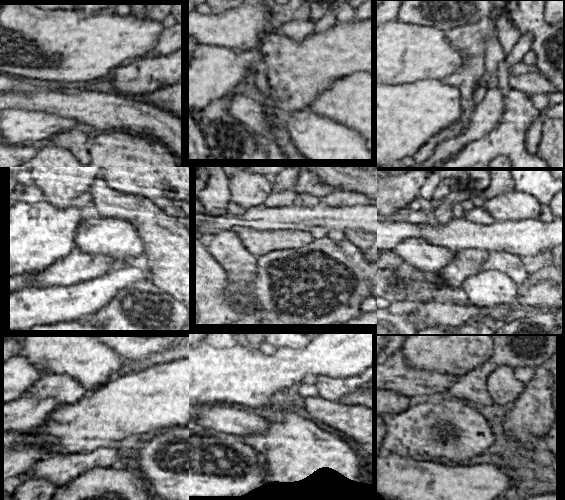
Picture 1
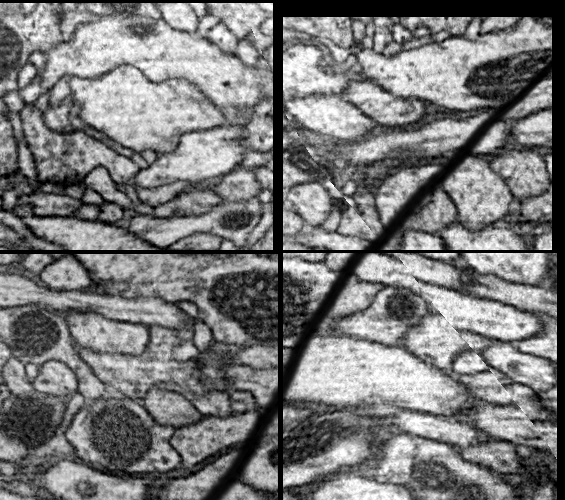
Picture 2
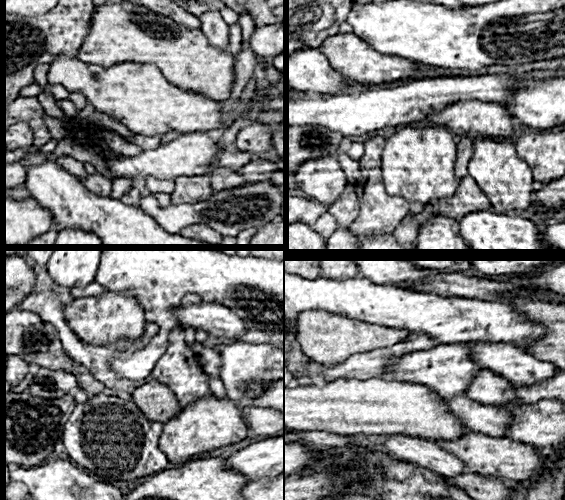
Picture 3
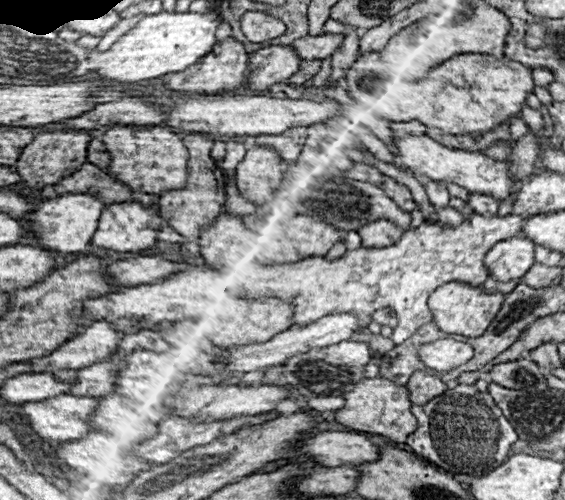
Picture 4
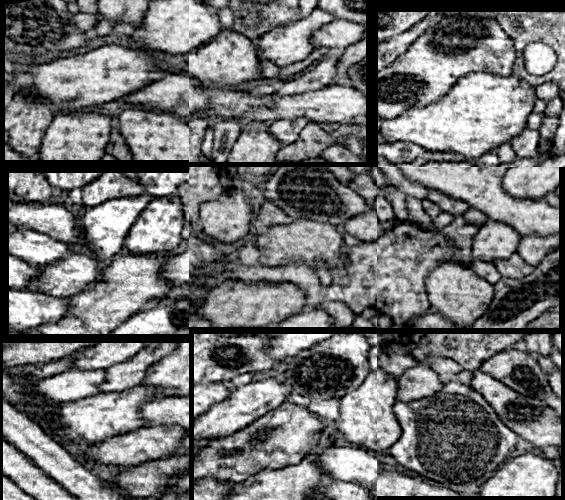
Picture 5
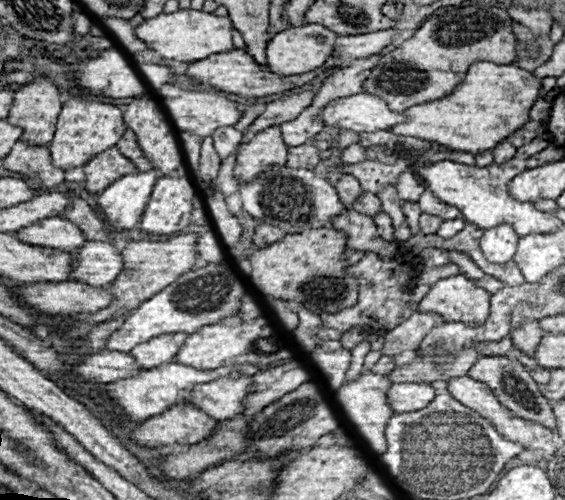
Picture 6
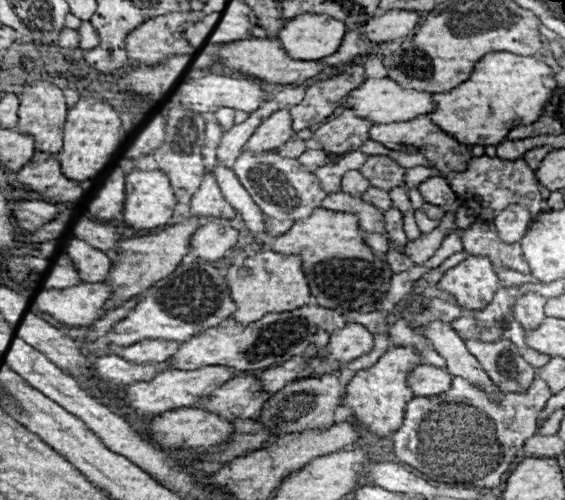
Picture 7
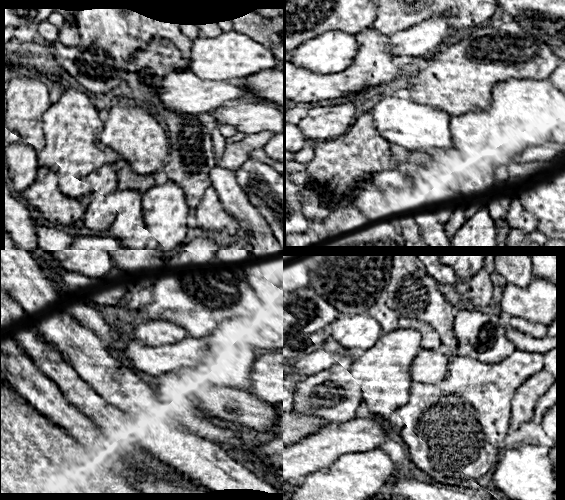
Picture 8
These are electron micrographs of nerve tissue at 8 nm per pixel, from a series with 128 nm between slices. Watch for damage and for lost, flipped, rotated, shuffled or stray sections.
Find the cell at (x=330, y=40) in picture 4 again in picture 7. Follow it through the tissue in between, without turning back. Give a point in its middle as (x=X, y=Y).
(x=393, y=24)

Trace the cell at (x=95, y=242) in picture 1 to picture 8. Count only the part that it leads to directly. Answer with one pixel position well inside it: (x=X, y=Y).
(x=166, y=214)

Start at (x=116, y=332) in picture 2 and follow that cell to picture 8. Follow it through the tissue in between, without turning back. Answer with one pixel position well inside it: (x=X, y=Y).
(x=477, y=240)

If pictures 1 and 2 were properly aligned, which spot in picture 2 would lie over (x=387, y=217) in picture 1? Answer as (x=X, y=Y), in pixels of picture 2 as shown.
(x=167, y=211)

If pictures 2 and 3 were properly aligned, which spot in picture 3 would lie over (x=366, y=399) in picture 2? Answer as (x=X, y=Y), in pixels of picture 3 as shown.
(x=401, y=434)

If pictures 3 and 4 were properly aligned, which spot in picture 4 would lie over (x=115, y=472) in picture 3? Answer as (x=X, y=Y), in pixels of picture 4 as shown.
(x=459, y=459)

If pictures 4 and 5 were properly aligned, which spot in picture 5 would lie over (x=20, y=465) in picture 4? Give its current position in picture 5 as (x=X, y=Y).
(x=22, y=464)

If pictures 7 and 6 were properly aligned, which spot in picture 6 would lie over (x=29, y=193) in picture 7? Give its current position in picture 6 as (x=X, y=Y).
(x=23, y=176)

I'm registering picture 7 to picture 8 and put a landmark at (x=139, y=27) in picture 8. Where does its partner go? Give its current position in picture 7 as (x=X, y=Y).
(x=154, y=14)

